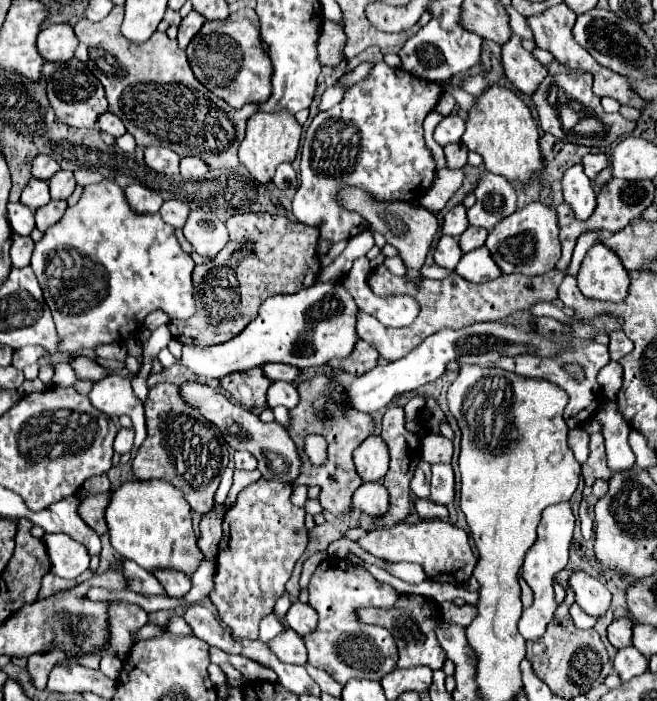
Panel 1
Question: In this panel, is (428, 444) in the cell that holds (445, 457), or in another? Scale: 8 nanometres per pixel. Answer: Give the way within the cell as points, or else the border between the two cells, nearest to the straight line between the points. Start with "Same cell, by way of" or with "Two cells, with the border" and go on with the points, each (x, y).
Same cell, by way of (442, 449)

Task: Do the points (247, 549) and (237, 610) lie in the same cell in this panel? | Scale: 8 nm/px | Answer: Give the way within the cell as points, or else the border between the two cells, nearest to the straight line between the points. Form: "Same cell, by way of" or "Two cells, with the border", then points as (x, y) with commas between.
Same cell, by way of (240, 580)

